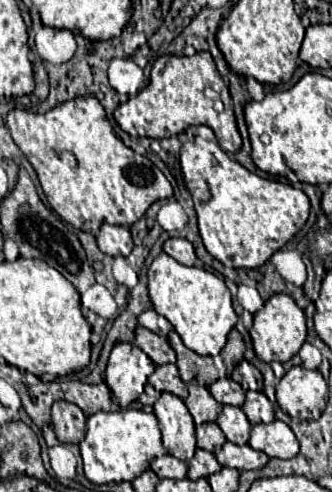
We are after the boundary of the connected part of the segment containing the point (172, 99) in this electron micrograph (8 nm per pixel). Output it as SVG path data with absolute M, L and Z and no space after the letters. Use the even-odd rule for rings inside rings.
M200 51L192 57L184 57L184 55L158 57L156 63L152 65L148 87L142 89L134 99L118 105L114 111L114 119L132 137L164 139L164 137L172 137L172 135L186 131L190 125L208 125L216 133L220 147L226 153L236 153L242 145L242 139L236 127L236 119L234 119L232 99L208 51ZM206 87L212 87L220 95L224 103L224 111L218 113L212 107L212 101L204 97Z

